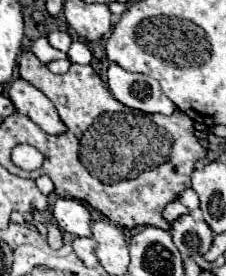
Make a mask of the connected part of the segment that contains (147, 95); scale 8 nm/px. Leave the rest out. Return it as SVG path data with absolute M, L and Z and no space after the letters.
M116 63L108 67L108 89L114 99L130 109L144 113L162 113L172 115L176 105L162 93L156 79L140 73L130 73Z

